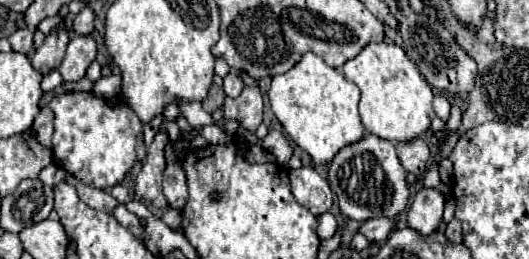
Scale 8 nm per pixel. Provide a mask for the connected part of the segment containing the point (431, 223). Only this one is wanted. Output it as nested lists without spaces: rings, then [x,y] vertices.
[[[420,188],[408,210],[408,226],[418,234],[428,236],[438,230],[438,224],[442,222],[442,210],[442,194],[432,188]]]

